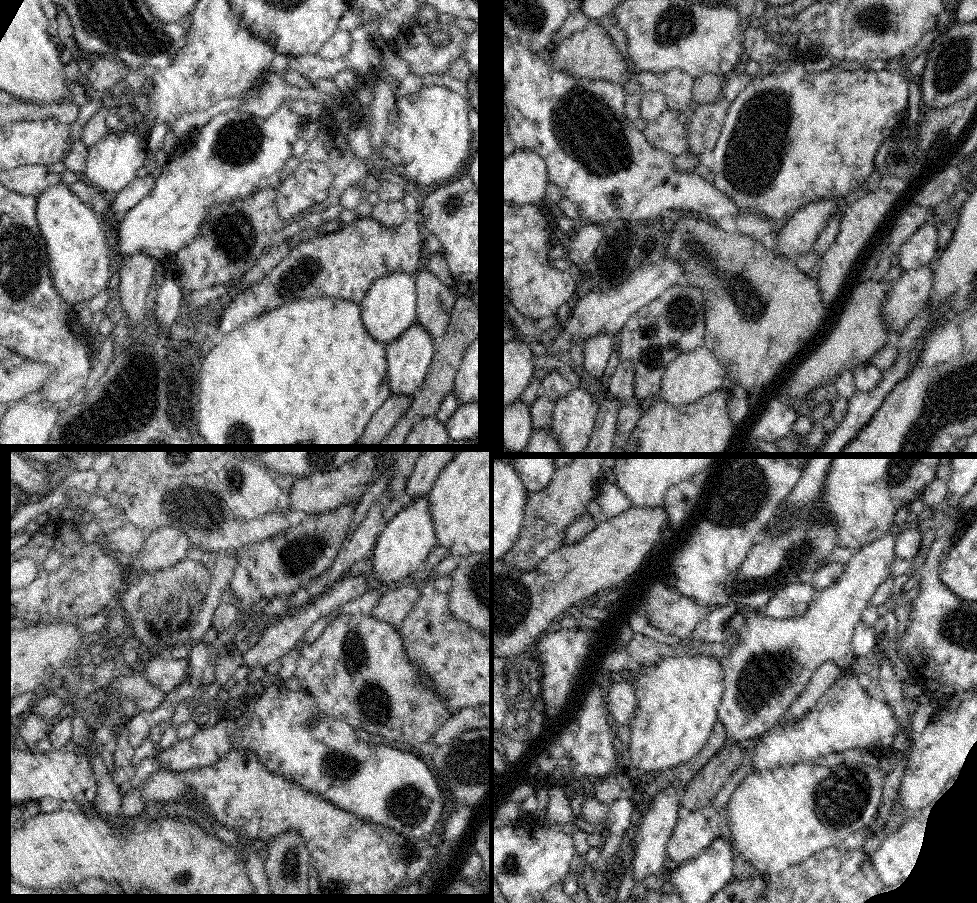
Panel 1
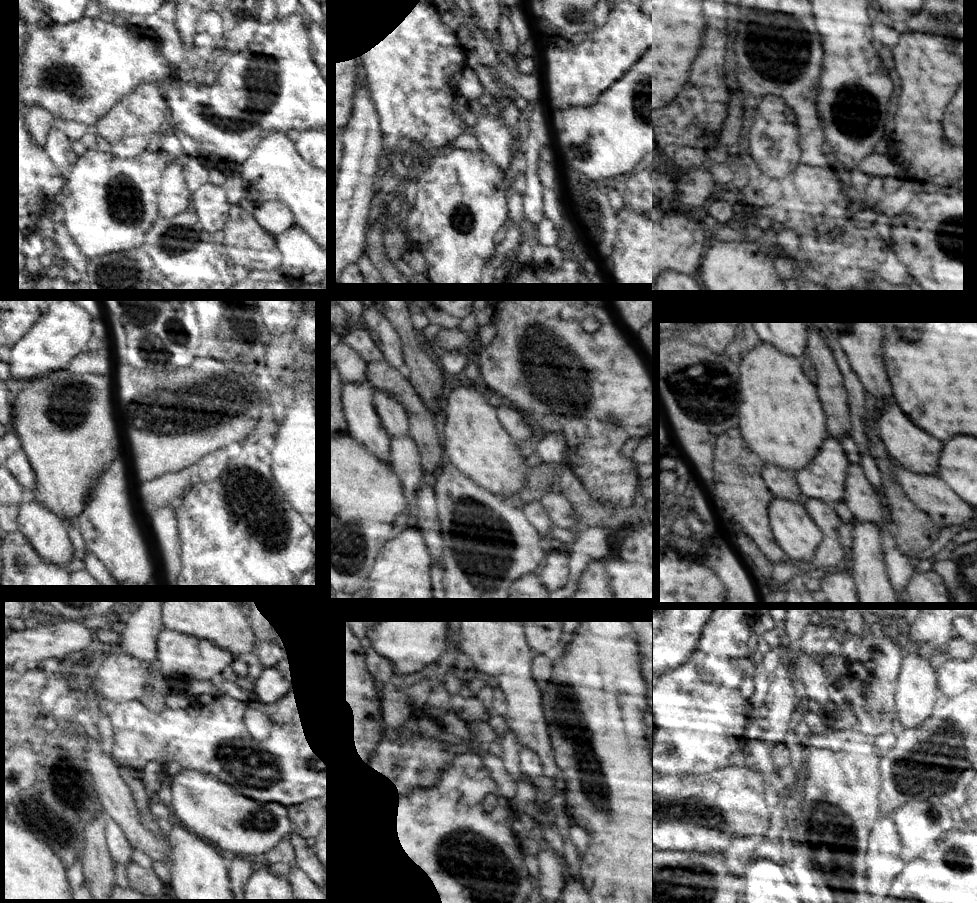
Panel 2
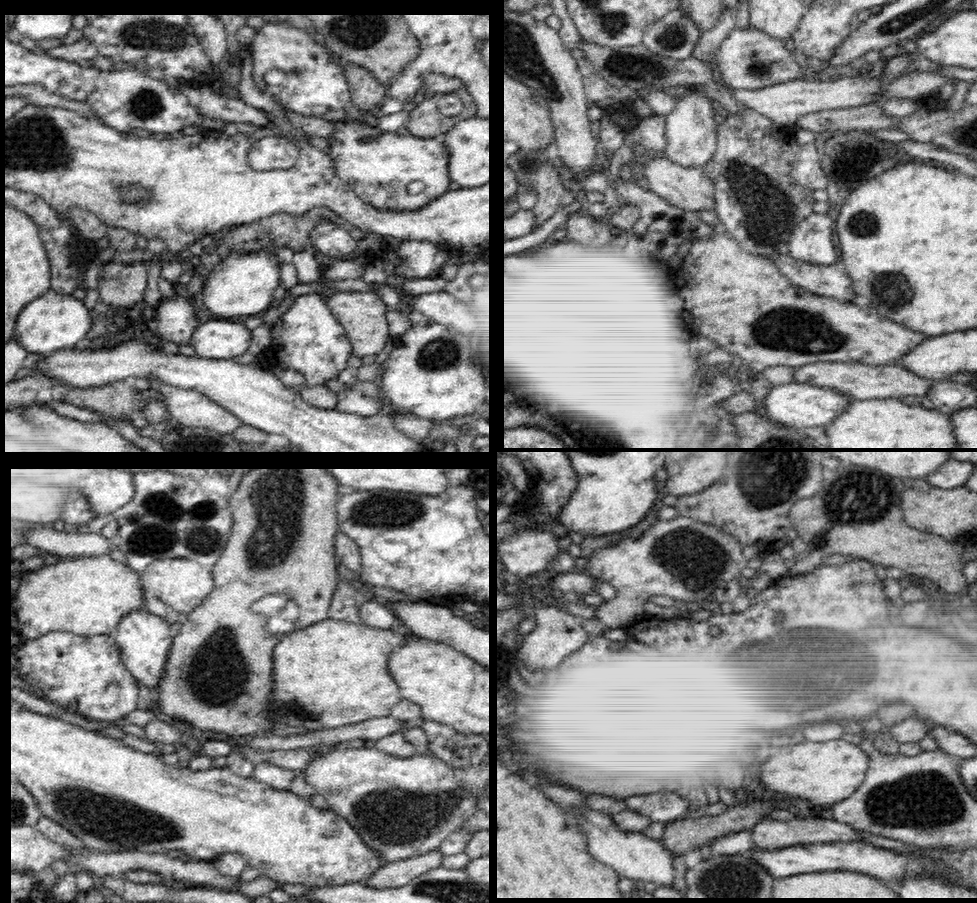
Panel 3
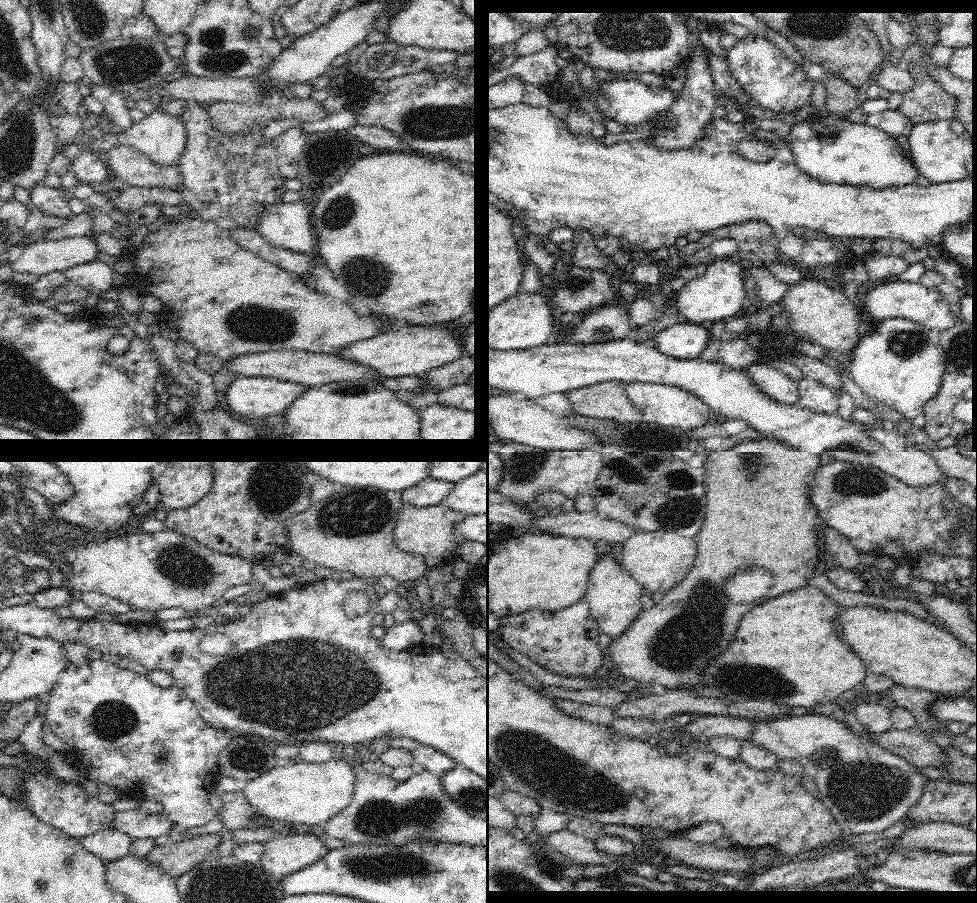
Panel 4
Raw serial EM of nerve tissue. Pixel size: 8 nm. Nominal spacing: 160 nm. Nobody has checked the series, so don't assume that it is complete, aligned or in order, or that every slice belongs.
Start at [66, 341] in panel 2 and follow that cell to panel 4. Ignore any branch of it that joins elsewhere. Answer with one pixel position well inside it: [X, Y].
[614, 597]

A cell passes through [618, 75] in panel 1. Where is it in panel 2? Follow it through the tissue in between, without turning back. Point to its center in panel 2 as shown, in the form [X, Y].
[143, 112]

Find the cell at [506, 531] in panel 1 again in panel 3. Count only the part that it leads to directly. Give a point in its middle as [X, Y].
[912, 443]

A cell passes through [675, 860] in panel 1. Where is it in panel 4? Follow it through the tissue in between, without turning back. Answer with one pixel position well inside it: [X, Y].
[283, 855]

